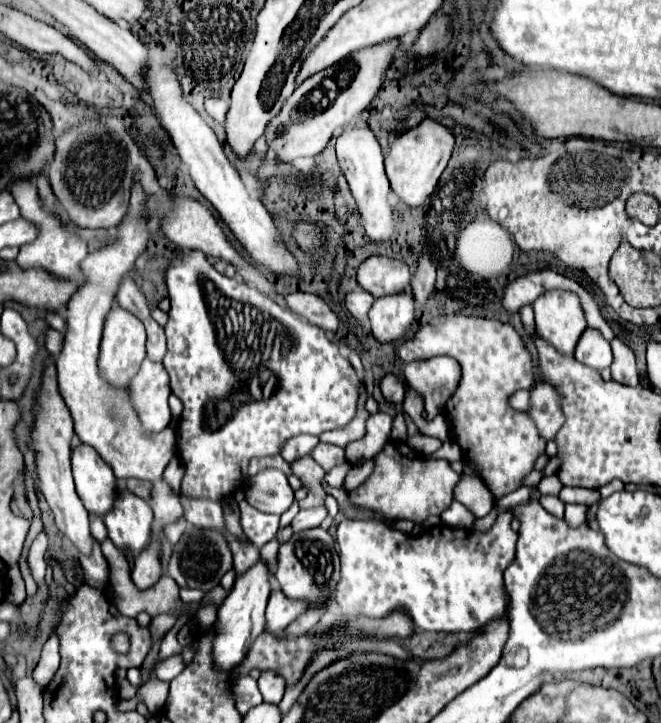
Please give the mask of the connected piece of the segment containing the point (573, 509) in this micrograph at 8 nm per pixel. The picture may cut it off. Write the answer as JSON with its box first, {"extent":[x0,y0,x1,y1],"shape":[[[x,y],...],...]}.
{"extent":[566,505,586,527],"shape":[[[566,505],[566,521],[570,527],[576,527],[586,521],[586,505]]]}

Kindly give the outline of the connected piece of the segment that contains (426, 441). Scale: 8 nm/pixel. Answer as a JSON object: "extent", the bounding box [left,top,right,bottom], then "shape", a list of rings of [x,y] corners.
{"extent":[408,433,440,455],"shape":[[[418,433],[418,435],[414,435],[414,437],[408,437],[408,445],[410,445],[414,451],[418,451],[420,455],[428,455],[428,453],[434,453],[434,451],[440,447],[440,441],[436,443],[434,437],[428,437],[428,435]]]}

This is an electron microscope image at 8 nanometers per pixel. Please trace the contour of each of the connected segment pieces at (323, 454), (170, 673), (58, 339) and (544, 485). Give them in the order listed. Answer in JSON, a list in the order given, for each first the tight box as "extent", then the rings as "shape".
[{"extent":[312,443,344,471],"shape":[[[318,443],[312,453],[314,461],[324,469],[324,471],[330,471],[332,467],[340,465],[344,461],[344,449],[342,447],[336,447],[336,445],[328,445],[328,443]]]},{"extent":[154,655,184,681],"shape":[[[172,655],[154,665],[154,675],[156,679],[162,679],[162,681],[172,681],[176,675],[180,675],[180,671],[184,671],[184,663],[180,655]]]},{"extent":[44,329,62,355],"shape":[[[46,329],[44,331],[44,345],[46,349],[52,353],[52,355],[58,355],[60,349],[62,349],[62,333],[56,331],[56,329]]]},{"extent":[538,475,564,495],"shape":[[[550,475],[550,477],[544,477],[544,479],[540,481],[538,491],[540,491],[542,495],[558,495],[562,487],[564,487],[564,485],[560,483],[560,479],[558,479],[556,475]]]}]

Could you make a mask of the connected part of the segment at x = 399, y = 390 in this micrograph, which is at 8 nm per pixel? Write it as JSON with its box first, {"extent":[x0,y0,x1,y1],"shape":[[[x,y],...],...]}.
{"extent":[380,373,404,403],"shape":[[[392,373],[382,377],[380,391],[392,403],[402,403],[402,399],[404,399],[404,383],[396,375],[392,375]]]}

